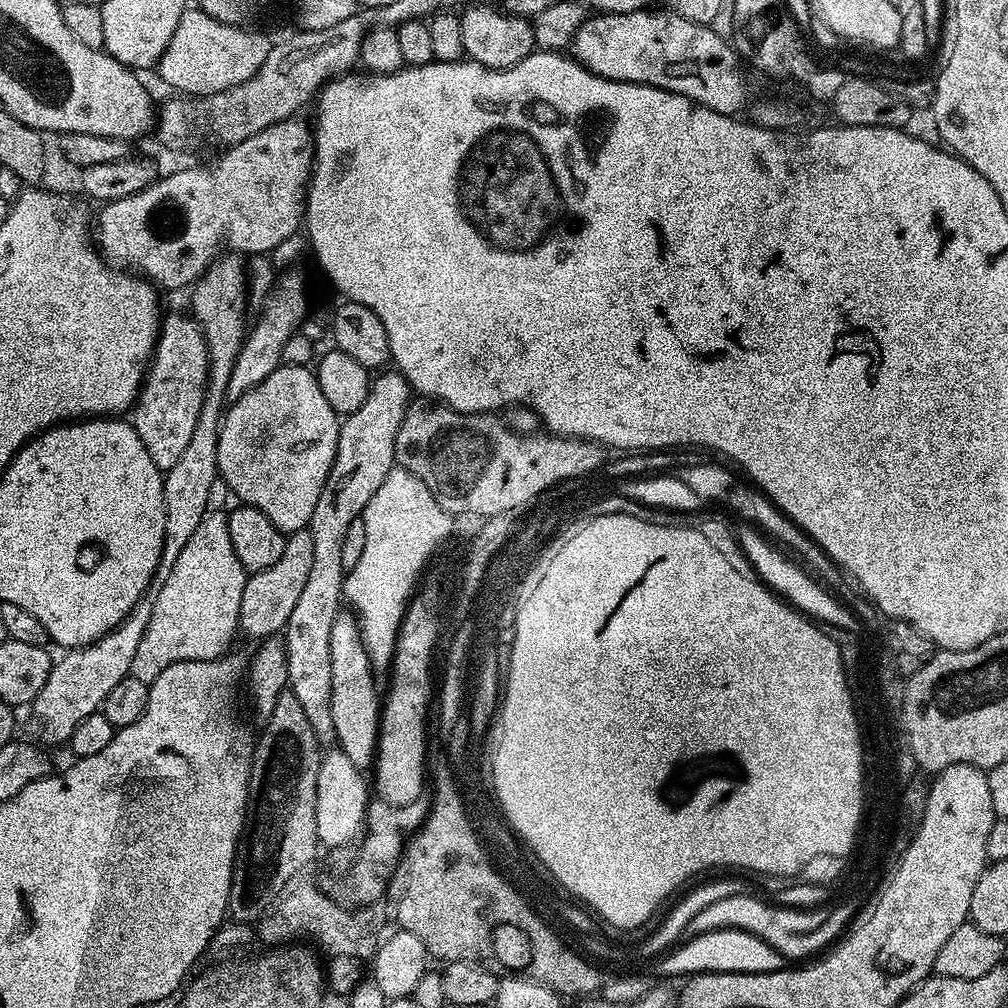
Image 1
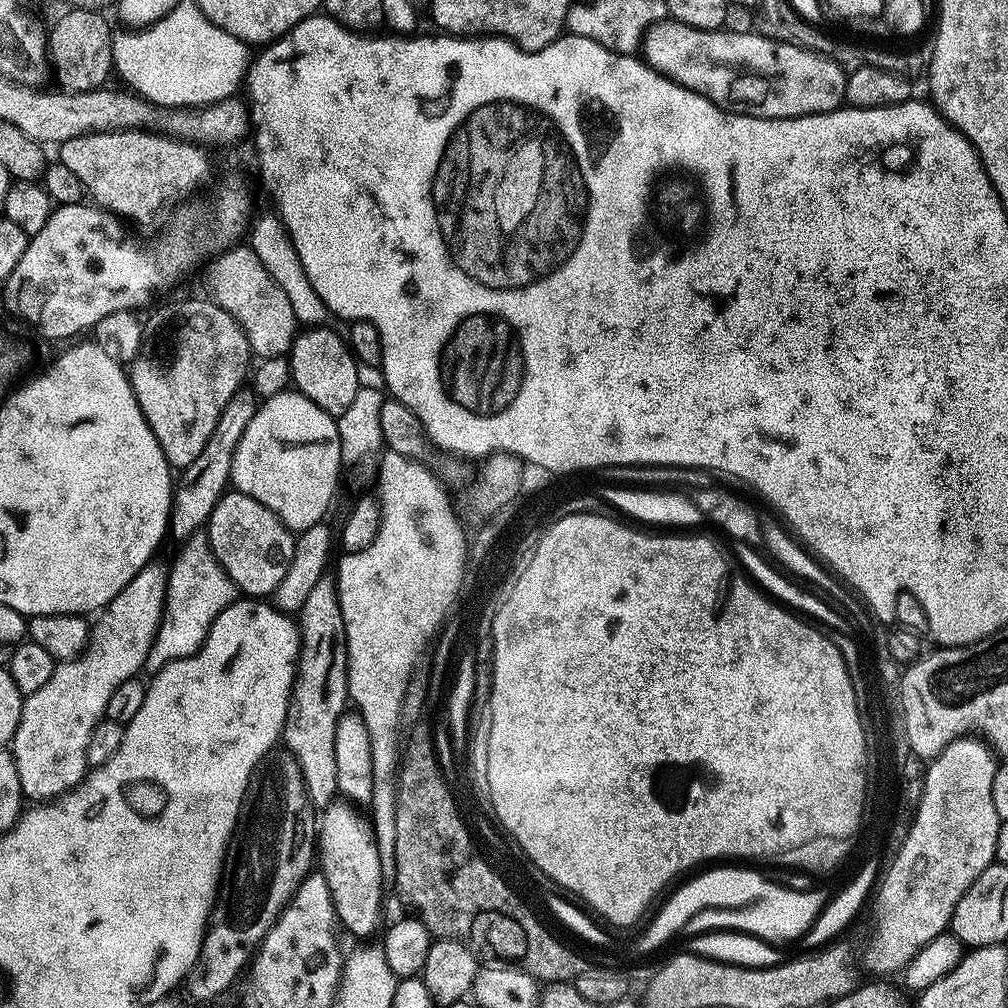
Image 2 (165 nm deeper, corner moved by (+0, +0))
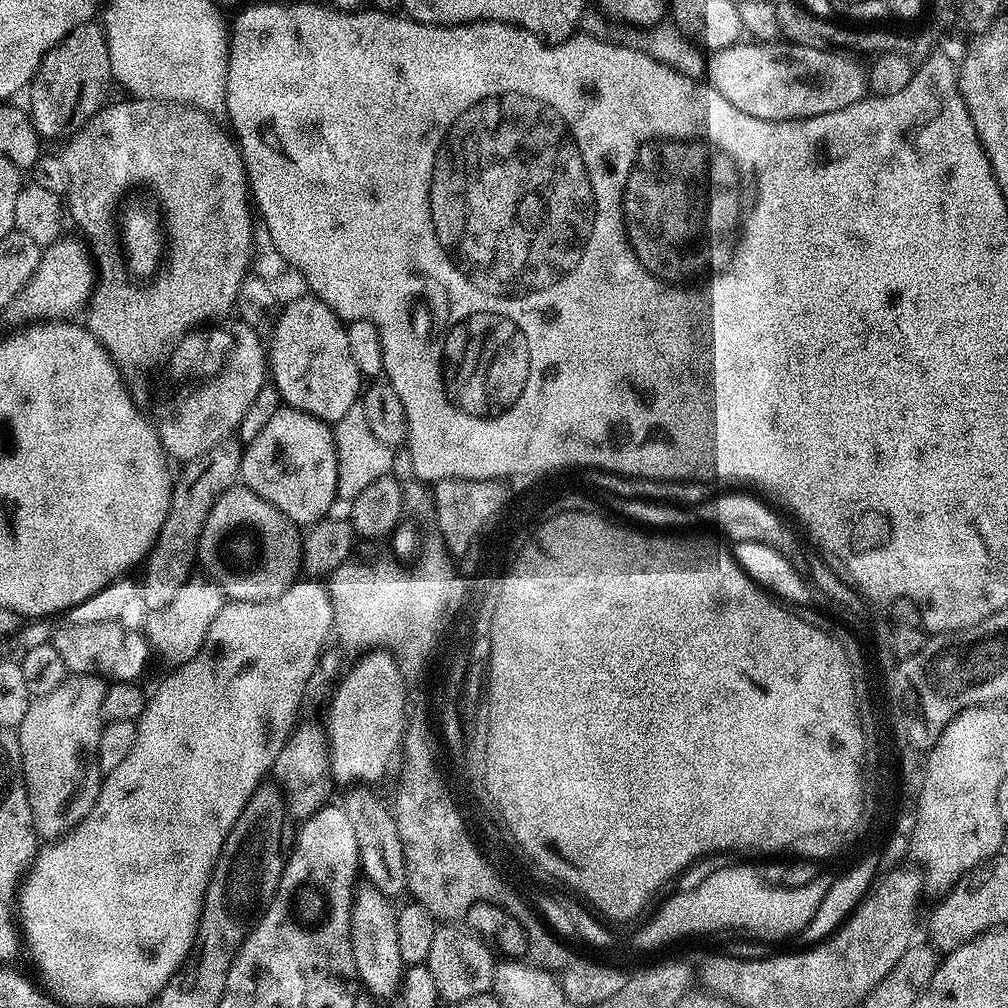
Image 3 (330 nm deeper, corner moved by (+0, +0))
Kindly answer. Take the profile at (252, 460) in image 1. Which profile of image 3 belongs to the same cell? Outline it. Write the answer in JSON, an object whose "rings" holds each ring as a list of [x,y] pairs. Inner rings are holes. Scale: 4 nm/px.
{"rings":[[[281,406],[266,422],[262,434],[243,449],[239,479],[243,487],[266,498],[297,526],[316,525],[327,517],[330,504],[337,498],[338,458],[333,429],[317,416]]]}

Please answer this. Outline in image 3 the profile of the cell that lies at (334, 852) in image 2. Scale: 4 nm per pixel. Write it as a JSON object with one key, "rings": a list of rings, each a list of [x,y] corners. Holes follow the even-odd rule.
{"rings":[[[360,886],[356,889],[356,899],[352,904],[352,925],[350,938],[354,950],[356,974],[361,985],[368,987],[367,995],[377,1001],[388,1000],[395,997],[400,991],[400,981],[406,967],[402,954],[398,954],[398,922],[396,921],[397,909],[392,908],[393,901],[381,894],[378,889],[371,886]]]}

